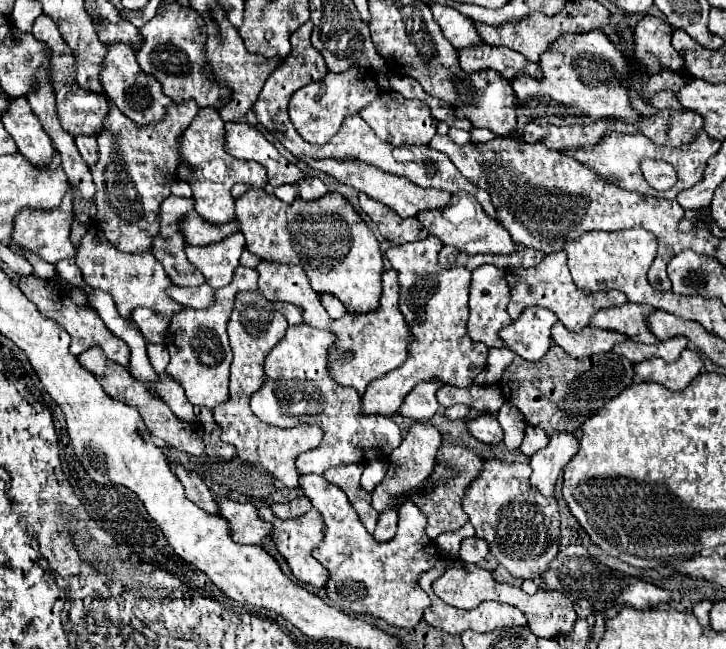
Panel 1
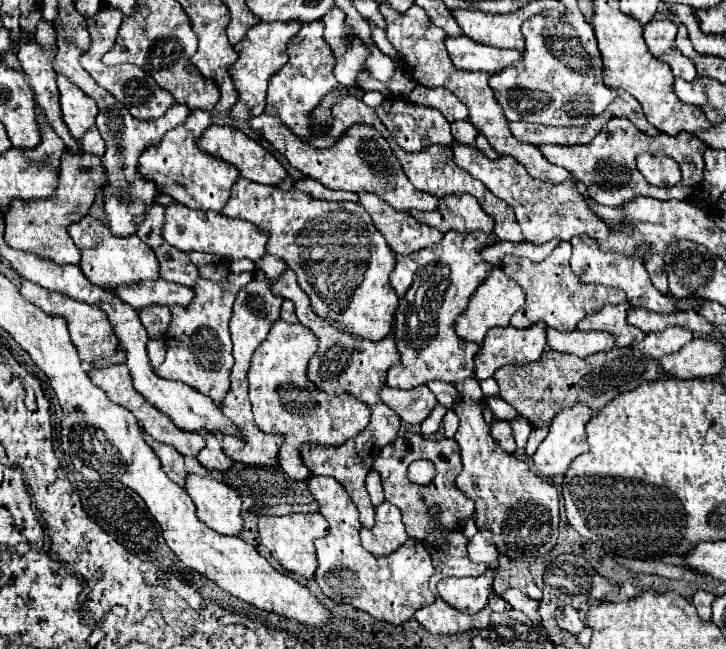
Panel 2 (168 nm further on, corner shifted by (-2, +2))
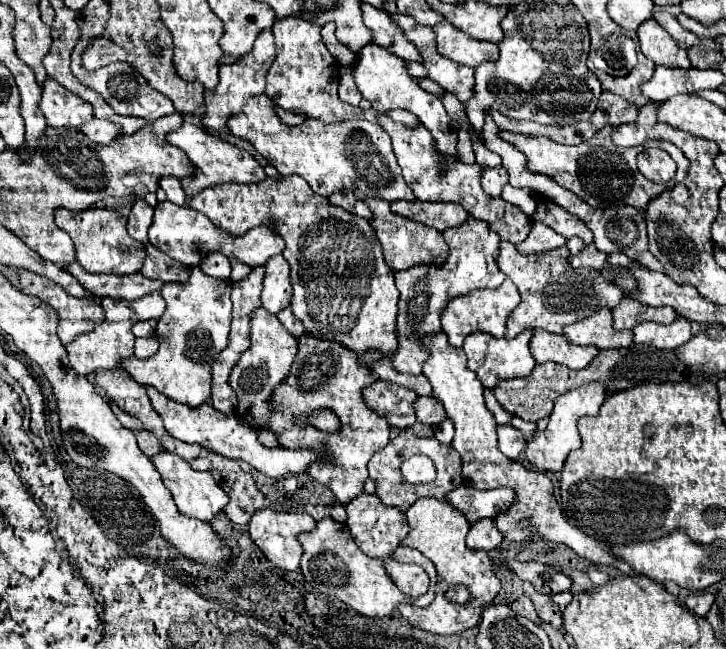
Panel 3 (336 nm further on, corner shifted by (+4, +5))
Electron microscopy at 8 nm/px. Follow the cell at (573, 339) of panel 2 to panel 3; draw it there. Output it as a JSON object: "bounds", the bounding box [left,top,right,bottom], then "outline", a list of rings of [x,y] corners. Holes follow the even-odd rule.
{"bounds":[530,330,600,370],"outline":[[[536,330],[530,342],[530,352],[536,358],[536,362],[558,362],[570,366],[572,370],[582,370],[592,362],[592,358],[600,350],[596,346],[574,346],[566,342],[564,334]]]}

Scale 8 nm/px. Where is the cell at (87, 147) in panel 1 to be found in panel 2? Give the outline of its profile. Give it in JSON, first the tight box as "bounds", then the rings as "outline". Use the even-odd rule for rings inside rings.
{"bounds":[80,127,104,157],"outline":[[[94,127],[94,129],[88,129],[88,133],[84,135],[84,139],[80,141],[82,143],[82,149],[86,149],[88,153],[96,153],[98,157],[102,157],[104,155],[104,139],[100,137],[100,133],[98,133],[98,129]]]}

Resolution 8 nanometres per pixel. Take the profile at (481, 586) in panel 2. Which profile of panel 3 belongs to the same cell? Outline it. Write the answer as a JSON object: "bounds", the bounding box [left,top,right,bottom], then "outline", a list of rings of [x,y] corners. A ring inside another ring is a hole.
{"bounds":[446,584,470,604],"outline":[[[458,584],[458,586],[454,586],[454,590],[450,590],[450,594],[446,594],[446,598],[450,598],[452,602],[458,602],[458,604],[464,604],[464,602],[470,602],[470,590],[468,590],[468,586]]]}

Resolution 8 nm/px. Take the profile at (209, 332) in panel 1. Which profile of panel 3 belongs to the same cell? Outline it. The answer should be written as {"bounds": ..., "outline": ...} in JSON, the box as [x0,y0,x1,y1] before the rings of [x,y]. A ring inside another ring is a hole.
{"bounds":[122,266,230,406],"outline":[[[198,266],[190,270],[188,282],[166,284],[162,298],[166,300],[166,312],[156,326],[156,338],[160,350],[150,360],[128,358],[122,368],[138,382],[158,388],[162,394],[188,406],[200,406],[212,396],[210,366],[218,354],[228,346],[230,332],[230,282],[204,274]]]}

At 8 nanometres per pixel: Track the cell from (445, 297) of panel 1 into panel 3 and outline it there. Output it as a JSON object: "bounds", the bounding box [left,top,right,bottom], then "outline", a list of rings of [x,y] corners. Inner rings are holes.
{"bounds":[392,218,506,374],"outline":[[[468,218],[468,222],[462,226],[444,230],[444,240],[448,244],[448,260],[442,266],[426,264],[394,272],[400,298],[396,316],[398,348],[392,354],[392,366],[402,374],[422,374],[422,362],[426,362],[430,356],[426,346],[422,346],[422,338],[442,330],[440,316],[450,300],[476,288],[498,288],[506,280],[506,276],[496,266],[500,236],[492,232],[486,222]]]}

